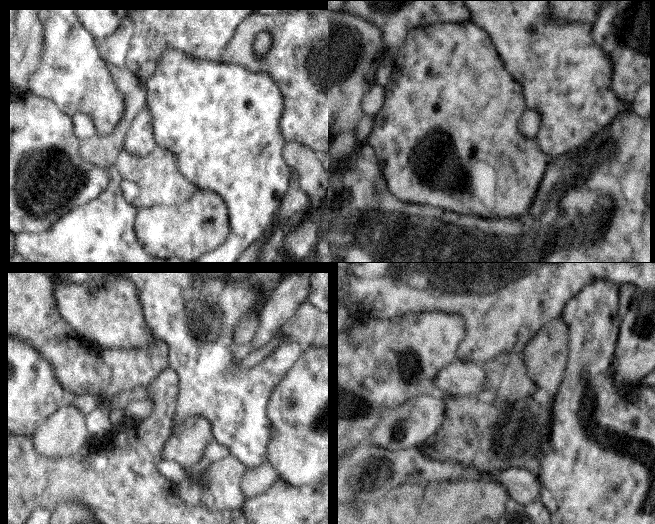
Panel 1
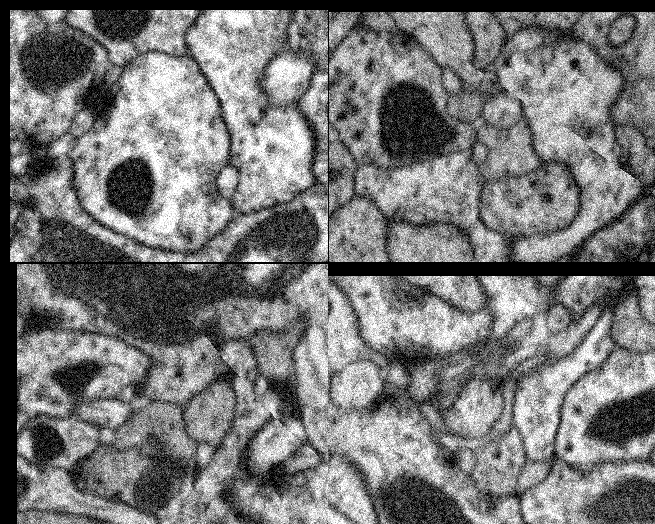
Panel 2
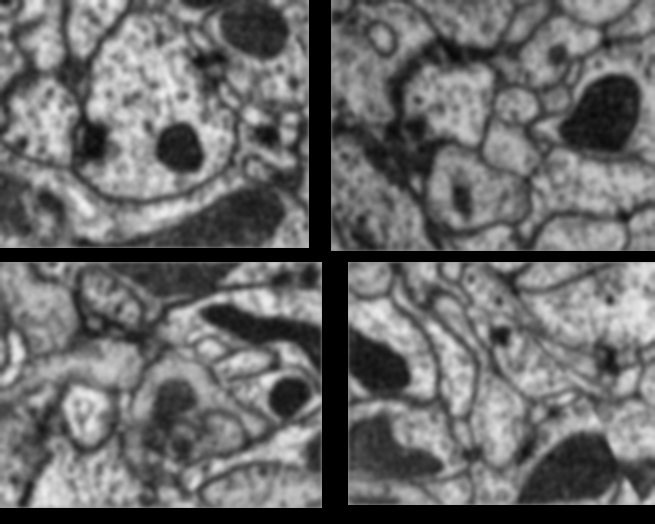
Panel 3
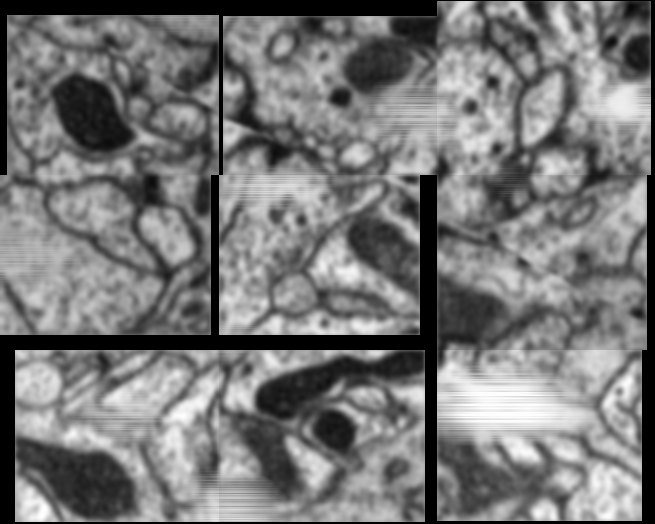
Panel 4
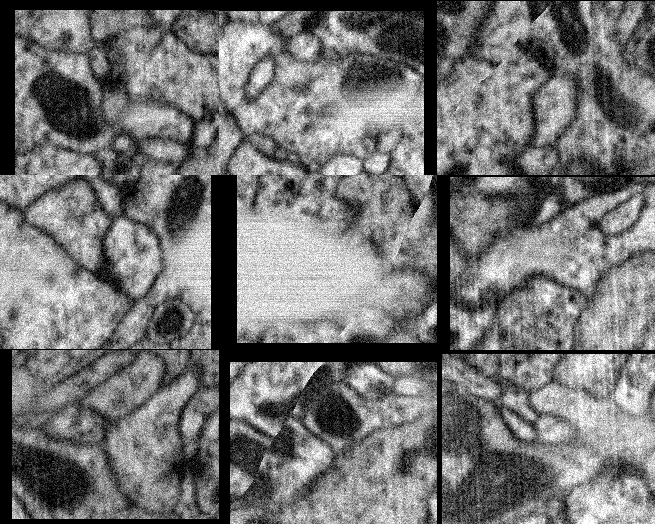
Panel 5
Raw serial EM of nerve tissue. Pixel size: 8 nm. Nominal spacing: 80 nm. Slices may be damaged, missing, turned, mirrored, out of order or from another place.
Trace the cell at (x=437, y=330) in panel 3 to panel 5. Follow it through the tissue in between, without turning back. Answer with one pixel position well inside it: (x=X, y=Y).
(x=207, y=400)

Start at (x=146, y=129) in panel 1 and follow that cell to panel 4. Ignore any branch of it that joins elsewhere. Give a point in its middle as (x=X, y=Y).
(x=185, y=121)

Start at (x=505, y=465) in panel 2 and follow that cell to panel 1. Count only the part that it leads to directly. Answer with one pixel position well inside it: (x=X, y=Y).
(x=223, y=488)

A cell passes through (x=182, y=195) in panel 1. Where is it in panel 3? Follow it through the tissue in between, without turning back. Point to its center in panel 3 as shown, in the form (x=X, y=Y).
(x=506, y=149)

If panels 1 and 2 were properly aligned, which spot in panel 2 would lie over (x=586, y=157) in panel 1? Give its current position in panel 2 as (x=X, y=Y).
(x=280, y=222)

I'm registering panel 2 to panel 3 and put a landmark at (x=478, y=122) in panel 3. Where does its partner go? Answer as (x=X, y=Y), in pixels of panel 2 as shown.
(x=537, y=131)

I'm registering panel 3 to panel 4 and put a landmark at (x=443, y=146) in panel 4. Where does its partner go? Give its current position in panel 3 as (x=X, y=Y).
(x=171, y=117)

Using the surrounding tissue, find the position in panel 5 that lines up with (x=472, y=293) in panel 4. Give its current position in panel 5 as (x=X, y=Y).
(x=486, y=274)

